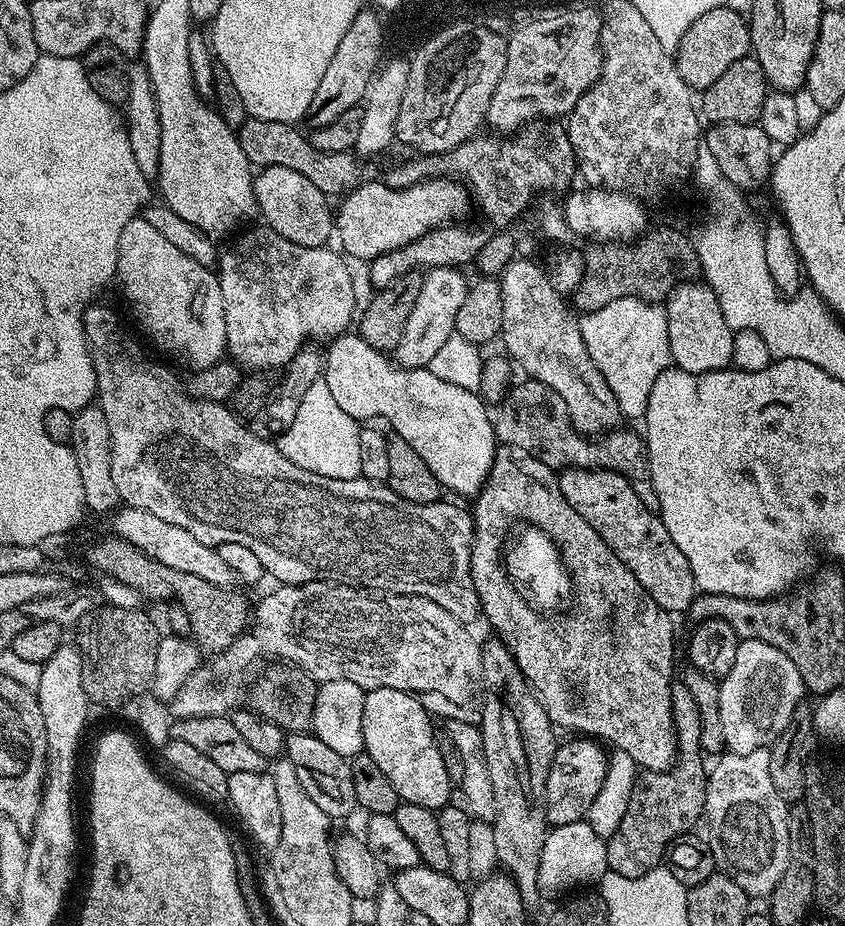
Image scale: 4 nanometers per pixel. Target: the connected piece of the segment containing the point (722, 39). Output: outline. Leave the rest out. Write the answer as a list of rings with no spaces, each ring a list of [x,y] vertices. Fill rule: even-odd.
[[[731,6],[715,8],[702,14],[702,18],[698,18],[698,22],[694,22],[680,39],[680,45],[674,53],[676,69],[689,88],[703,90],[718,82],[718,78],[722,78],[722,74],[726,74],[734,62],[749,55],[751,47],[748,20],[740,17]]]

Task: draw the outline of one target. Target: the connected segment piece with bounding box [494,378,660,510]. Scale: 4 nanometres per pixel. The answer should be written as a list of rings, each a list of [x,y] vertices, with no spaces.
[[[531,378],[521,384],[513,383],[507,389],[504,400],[494,412],[496,438],[500,444],[509,444],[538,458],[547,468],[610,468],[620,472],[634,486],[634,494],[650,509],[659,509],[660,503],[654,490],[652,471],[648,465],[648,445],[643,439],[636,440],[627,448],[628,440],[617,434],[600,434],[595,438],[579,432],[570,420],[566,402],[554,394],[550,386]]]

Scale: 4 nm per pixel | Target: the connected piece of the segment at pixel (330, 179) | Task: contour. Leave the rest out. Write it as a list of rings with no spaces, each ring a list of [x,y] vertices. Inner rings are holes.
[[[257,116],[245,119],[238,128],[242,154],[246,154],[246,158],[257,169],[286,166],[286,170],[302,174],[310,182],[314,182],[314,186],[318,186],[318,190],[322,190],[325,197],[339,197],[347,193],[361,179],[361,161],[352,152],[322,154],[322,150],[314,150],[311,139],[305,133],[303,136],[298,129],[296,124],[263,120]]]

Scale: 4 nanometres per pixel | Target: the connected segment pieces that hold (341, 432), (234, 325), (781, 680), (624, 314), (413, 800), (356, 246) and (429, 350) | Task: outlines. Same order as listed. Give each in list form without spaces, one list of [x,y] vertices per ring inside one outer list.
[[[323,378],[315,380],[303,389],[304,397],[295,405],[294,422],[280,433],[278,447],[293,469],[310,470],[326,478],[354,480],[360,476],[361,453],[358,438],[361,425],[346,410],[338,407],[338,402],[330,394]]]
[[[261,224],[219,255],[216,273],[226,318],[226,350],[233,361],[248,370],[282,368],[307,338],[332,340],[349,329],[356,306],[354,280],[347,259],[330,249],[299,246]]]
[[[740,640],[737,643],[734,666],[730,666],[730,674],[726,674],[719,685],[724,747],[738,754],[768,748],[787,728],[794,710],[806,696],[798,666],[794,666],[782,650],[757,640]]]
[[[623,296],[598,310],[583,313],[578,323],[582,342],[586,342],[586,350],[594,366],[598,366],[602,378],[610,386],[620,407],[621,417],[643,417],[650,402],[650,390],[654,390],[658,374],[670,367],[672,359],[667,311],[660,304]]]
[[[393,688],[371,689],[364,697],[362,714],[364,751],[378,762],[403,803],[439,810],[451,801],[448,799],[454,786],[442,762],[437,733],[432,733],[432,720],[416,700],[419,699],[411,692]]]
[[[424,178],[418,184],[409,184],[403,188],[392,188],[383,182],[361,183],[353,187],[339,201],[340,212],[338,208],[334,216],[334,228],[338,233],[338,240],[340,236],[339,247],[352,260],[354,258],[371,262],[376,256],[386,254],[390,250],[405,248],[410,242],[422,238],[422,234],[436,232],[443,224],[466,215],[468,200],[470,204],[469,189],[456,181],[459,179],[444,179],[448,180]]]
[[[429,268],[423,278],[418,302],[414,302],[414,310],[410,310],[410,318],[406,318],[406,330],[402,330],[402,339],[394,349],[394,359],[401,368],[427,368],[431,365],[434,354],[438,354],[440,347],[455,333],[458,309],[470,287],[470,280],[456,268]]]

